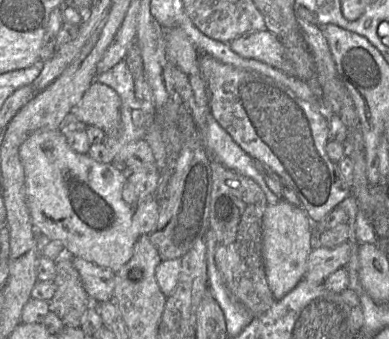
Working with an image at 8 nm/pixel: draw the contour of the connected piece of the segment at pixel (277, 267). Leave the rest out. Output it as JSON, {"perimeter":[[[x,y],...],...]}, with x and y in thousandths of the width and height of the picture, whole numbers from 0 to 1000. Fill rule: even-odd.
{"perimeter":[[[733,590],[686,608],[674,652],[674,749],[686,829],[710,885],[722,885],[781,823],[789,767],[802,735],[805,655],[776,614],[761,614]]]}

